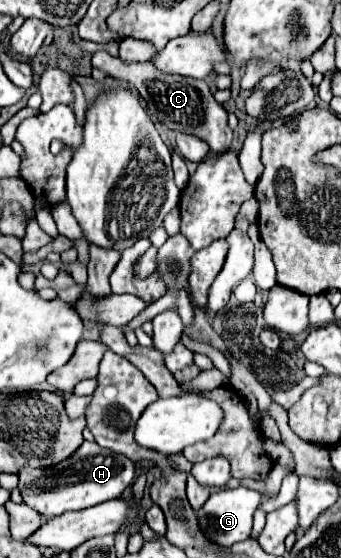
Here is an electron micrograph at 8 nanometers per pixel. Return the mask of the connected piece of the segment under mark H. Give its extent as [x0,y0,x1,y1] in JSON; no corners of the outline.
[19,442,137,516]

